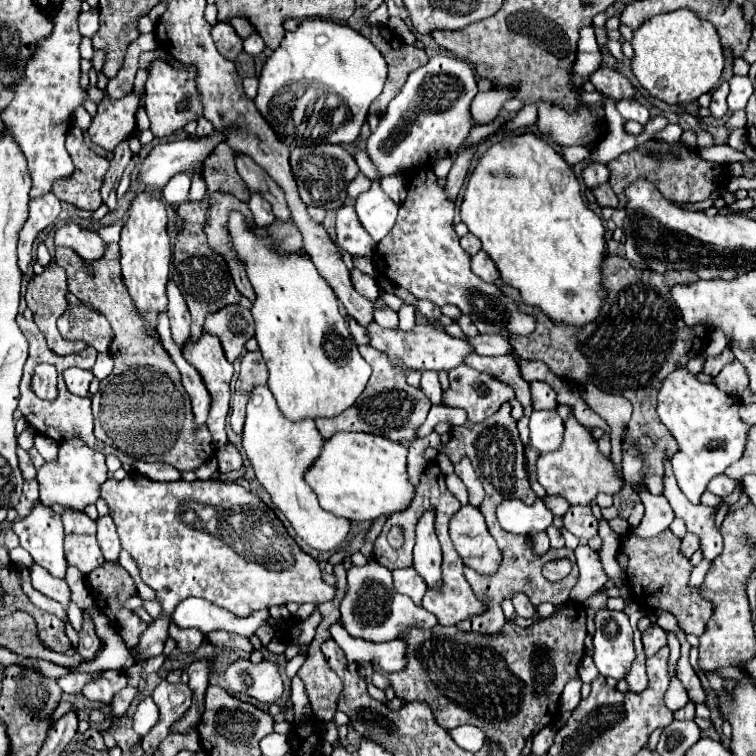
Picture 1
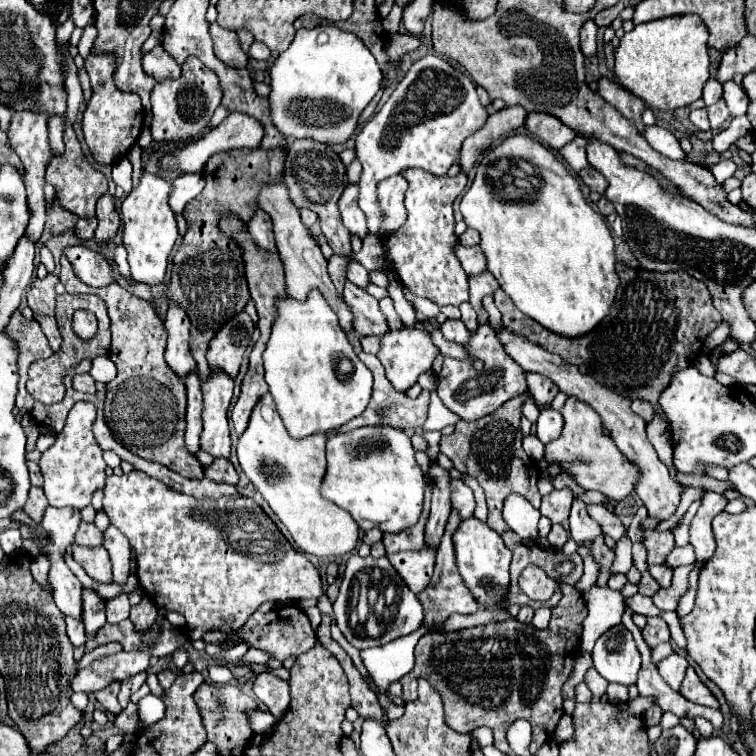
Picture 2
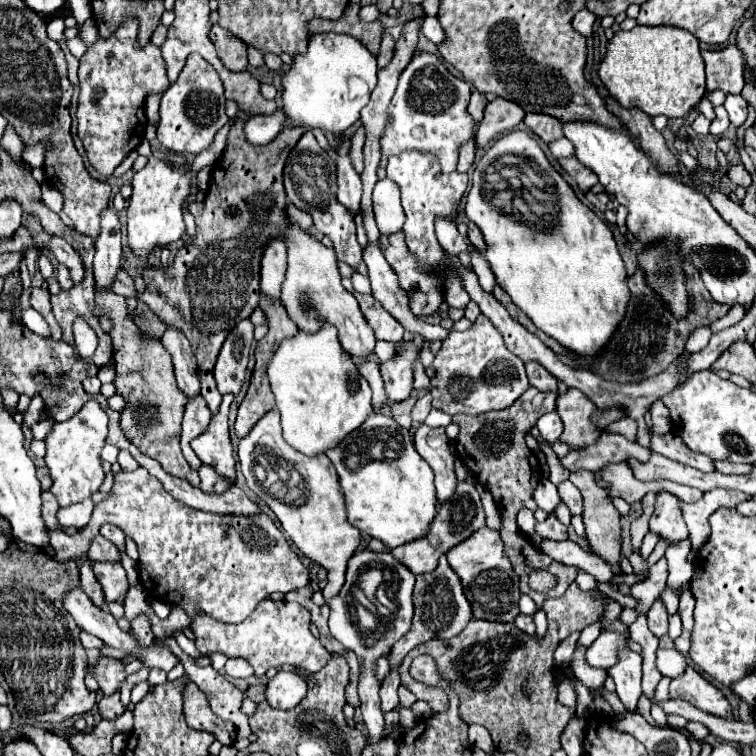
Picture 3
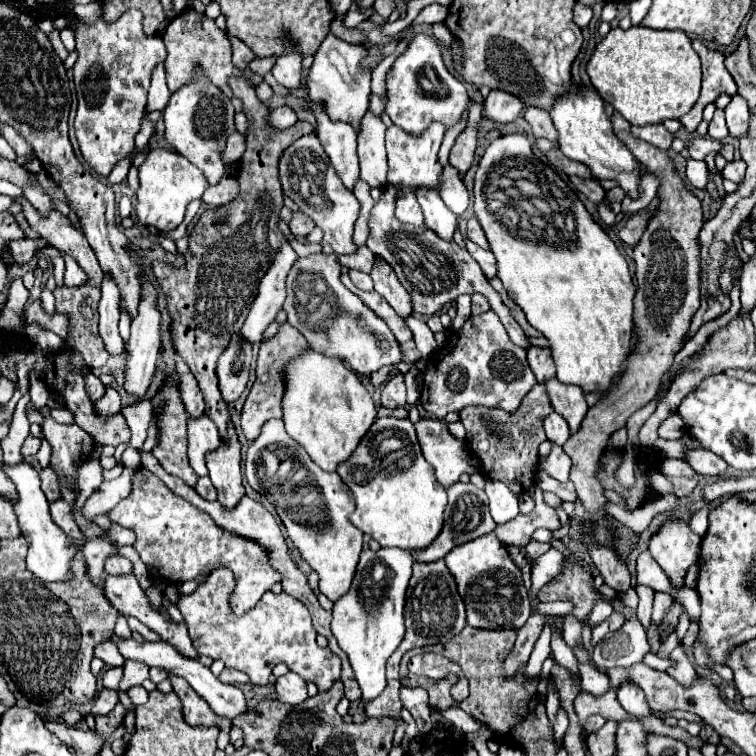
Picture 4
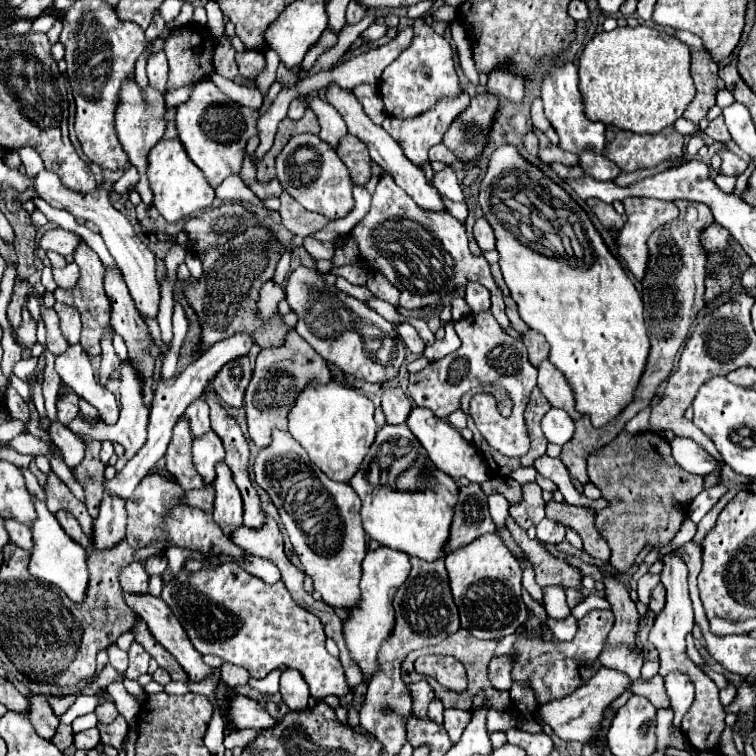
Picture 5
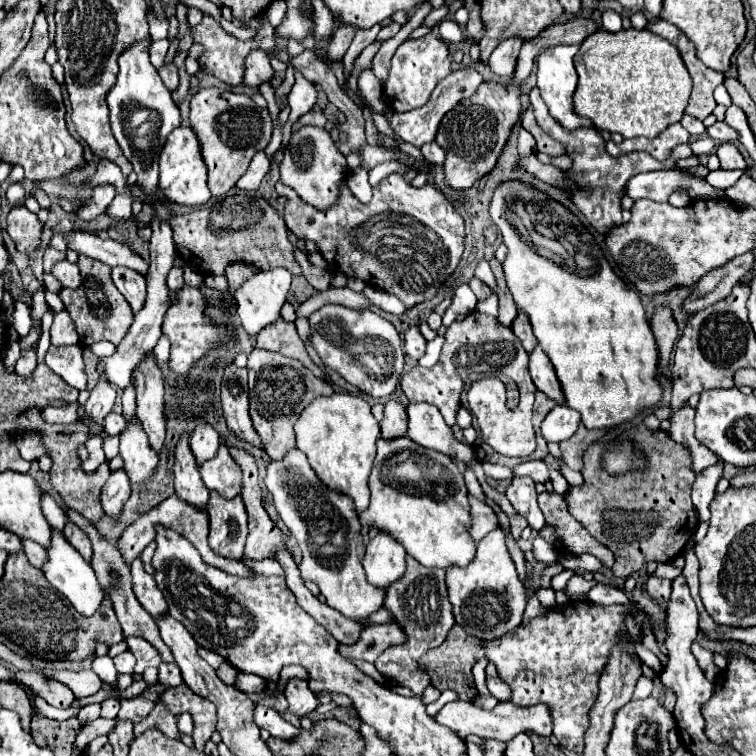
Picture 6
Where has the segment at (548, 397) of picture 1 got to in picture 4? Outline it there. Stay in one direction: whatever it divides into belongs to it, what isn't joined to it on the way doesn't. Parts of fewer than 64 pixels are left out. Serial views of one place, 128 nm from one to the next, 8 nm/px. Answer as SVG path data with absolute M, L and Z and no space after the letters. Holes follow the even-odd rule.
M530 346L528 348L528 364L532 368L532 372L536 374L538 382L544 382L546 378L556 376L556 368L554 368L554 360L548 348L540 348L540 346Z

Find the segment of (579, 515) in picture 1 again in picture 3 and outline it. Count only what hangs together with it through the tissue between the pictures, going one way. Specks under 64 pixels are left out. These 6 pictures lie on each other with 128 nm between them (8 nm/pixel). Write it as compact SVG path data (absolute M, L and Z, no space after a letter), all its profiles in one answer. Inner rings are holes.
M566 480L566 482L562 482L560 486L558 486L558 492L560 492L560 498L562 498L562 502L568 506L568 510L572 512L572 514L582 514L582 500L580 500L580 490L570 482L570 480Z

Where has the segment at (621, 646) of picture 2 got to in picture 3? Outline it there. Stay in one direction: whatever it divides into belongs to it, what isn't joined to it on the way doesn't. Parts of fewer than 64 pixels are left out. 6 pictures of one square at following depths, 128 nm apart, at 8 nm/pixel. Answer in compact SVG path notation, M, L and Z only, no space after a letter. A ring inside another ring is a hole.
M632 650L620 652L620 662L608 670L608 674L616 682L616 694L622 700L622 704L634 712L638 706L638 700L642 696L642 658L640 654Z

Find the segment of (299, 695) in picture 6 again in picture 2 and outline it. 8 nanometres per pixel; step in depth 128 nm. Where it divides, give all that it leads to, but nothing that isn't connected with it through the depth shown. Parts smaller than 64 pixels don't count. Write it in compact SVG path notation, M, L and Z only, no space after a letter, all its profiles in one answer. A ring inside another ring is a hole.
M262 672L256 676L254 694L268 706L268 710L274 718L284 716L284 712L290 704L290 684L270 672Z

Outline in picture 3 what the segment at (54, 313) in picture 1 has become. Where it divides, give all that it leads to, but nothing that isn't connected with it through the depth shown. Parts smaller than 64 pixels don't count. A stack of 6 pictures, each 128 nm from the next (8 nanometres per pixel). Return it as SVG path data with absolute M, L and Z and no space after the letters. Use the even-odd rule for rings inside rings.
M34 288L34 290L32 290L32 296L30 296L30 304L32 304L32 308L38 310L38 312L44 316L44 320L50 324L52 334L54 334L54 340L60 340L60 338L62 338L62 330L60 330L60 326L58 326L54 314L52 314L52 306L50 306L50 294L48 294L48 290Z

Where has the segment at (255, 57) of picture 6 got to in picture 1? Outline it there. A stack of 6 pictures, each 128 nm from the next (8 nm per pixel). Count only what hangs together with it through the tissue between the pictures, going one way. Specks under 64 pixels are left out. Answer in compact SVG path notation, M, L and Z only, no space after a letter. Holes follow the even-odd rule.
M218 22L214 28L212 28L212 38L216 42L216 48L218 52L236 62L238 54L242 52L242 38L236 34L236 30L230 26L230 24L224 24L224 22Z

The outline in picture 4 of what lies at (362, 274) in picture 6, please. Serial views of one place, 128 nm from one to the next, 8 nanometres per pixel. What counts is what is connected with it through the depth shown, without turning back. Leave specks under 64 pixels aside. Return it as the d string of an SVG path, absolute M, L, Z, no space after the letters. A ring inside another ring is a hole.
M386 184L382 188L382 196L374 204L374 208L370 212L370 218L368 218L370 234L368 234L366 246L370 248L372 254L380 256L382 260L386 260L394 268L398 280L404 284L404 288L408 288L408 294L412 296L414 312L424 314L424 316L436 314L444 304L454 302L460 294L480 292L488 298L492 310L498 314L500 322L504 324L510 340L514 344L520 344L522 348L530 348L530 342L526 340L526 334L516 324L510 310L504 306L504 302L500 300L500 294L490 286L482 268L470 256L470 252L466 248L460 248L454 240L440 238L434 230L430 230L426 226L422 228L422 226L400 224L400 220L396 220L396 216L394 216L398 196L400 196L400 186ZM292 212L292 218L290 218L290 224L288 226L290 226L290 232L294 236L306 236L308 232L312 232L314 222L304 212Z

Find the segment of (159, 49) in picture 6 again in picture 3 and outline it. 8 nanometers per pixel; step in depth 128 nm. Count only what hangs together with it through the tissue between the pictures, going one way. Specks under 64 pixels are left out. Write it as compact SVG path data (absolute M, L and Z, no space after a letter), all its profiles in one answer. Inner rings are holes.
M150 94L150 96L146 98L146 118L148 118L148 122L158 120L160 100L162 100L162 94Z

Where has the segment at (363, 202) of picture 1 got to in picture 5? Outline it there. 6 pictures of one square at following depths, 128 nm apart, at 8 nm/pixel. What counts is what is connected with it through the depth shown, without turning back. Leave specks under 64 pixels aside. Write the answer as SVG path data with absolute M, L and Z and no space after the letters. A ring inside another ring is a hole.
M416 18L412 44L390 66L386 66L378 88L386 112L396 118L418 116L420 112L432 108L432 104L436 104L440 96L456 96L456 92L460 92L460 82L458 82L456 66L452 60L452 48L448 40L436 34L432 26L424 22L424 18Z

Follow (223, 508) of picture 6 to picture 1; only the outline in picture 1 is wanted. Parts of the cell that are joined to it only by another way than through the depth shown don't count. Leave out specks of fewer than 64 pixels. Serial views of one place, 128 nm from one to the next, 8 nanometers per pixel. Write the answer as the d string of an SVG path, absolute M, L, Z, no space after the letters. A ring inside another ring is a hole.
M204 332L204 336L200 340L196 340L196 344L192 344L192 340L190 340L182 348L182 354L200 372L202 382L204 382L204 386L210 392L212 406L210 406L210 416L206 420L206 426L212 432L212 444L214 444L214 448L220 450L226 444L226 416L228 416L228 402L230 402L230 380L232 380L232 372L234 372L232 364L228 364L228 360L224 360L220 342L212 334L208 334L208 332Z

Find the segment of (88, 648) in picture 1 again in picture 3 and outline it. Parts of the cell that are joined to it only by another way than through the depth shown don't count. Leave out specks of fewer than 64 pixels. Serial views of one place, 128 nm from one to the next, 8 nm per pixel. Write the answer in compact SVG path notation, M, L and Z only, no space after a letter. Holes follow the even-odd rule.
M84 560L80 566L80 584L94 604L100 604L100 606L104 604L104 594L102 594L102 588L100 588L96 576L94 576L90 560Z

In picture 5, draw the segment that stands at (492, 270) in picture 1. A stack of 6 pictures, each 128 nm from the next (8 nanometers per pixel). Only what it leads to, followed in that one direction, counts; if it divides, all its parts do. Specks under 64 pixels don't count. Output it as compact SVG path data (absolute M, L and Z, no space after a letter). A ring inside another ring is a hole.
M330 84L326 96L328 96L328 102L330 102L330 104L340 112L340 116L344 118L344 122L346 122L346 126L348 126L348 132L354 134L354 136L358 136L358 138L368 146L370 158L372 158L378 166L382 166L384 172L388 172L388 174L394 178L394 182L396 182L400 188L404 188L404 192L408 192L408 194L412 196L412 200L416 200L416 204L420 204L420 208L428 208L428 210L436 210L436 212L438 212L440 208L444 208L438 190L428 184L428 180L424 178L424 172L404 156L400 144L398 144L382 126L376 126L372 120L368 120L368 118L364 116L364 110L360 108L360 102L356 100L356 96L352 96L350 90L340 88L338 84Z

